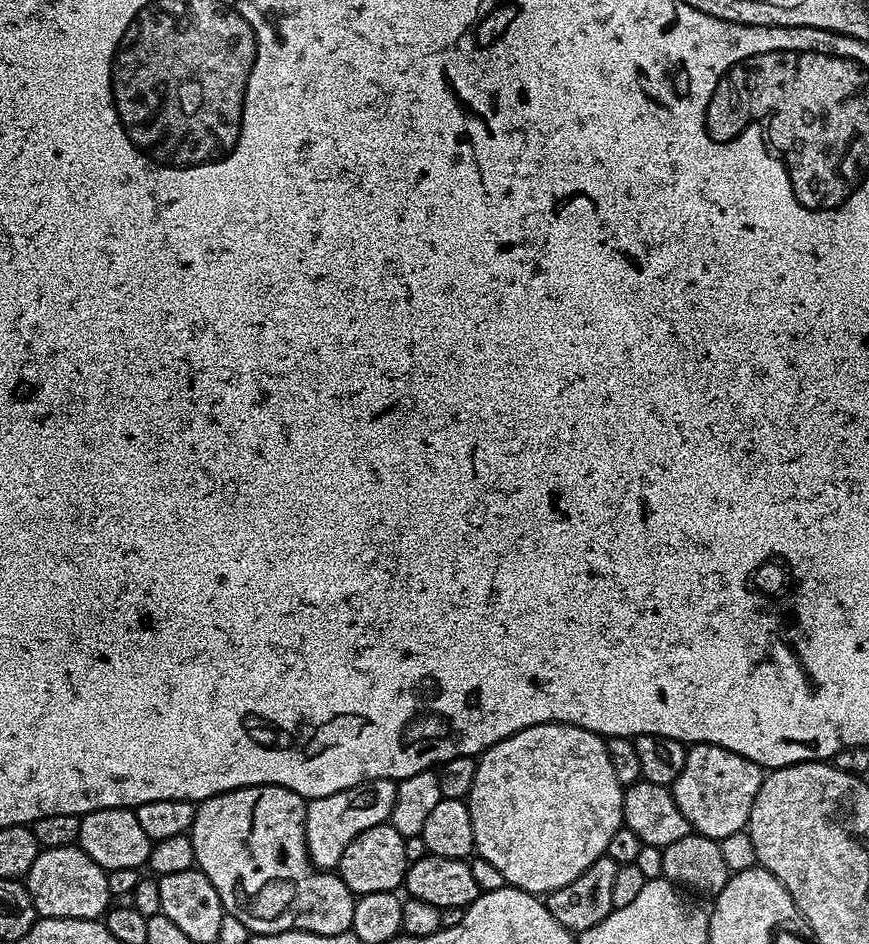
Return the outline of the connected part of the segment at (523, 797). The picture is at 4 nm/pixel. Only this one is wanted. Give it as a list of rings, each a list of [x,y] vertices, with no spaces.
[[[539,724],[530,726],[480,753],[476,762],[474,786],[466,798],[474,830],[474,848],[479,856],[486,858],[486,862],[491,862],[502,873],[505,885],[533,894],[547,894],[574,882],[574,878],[581,876],[594,861],[607,853],[610,838],[614,838],[614,834],[624,822],[624,788],[618,778],[614,778],[614,770],[610,767],[610,756],[606,754],[604,742],[605,737],[590,730],[582,730],[573,724]]]

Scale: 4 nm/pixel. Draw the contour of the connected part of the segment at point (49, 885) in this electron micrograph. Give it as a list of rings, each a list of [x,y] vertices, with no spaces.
[[[45,848],[38,854],[34,866],[30,866],[26,887],[37,913],[47,918],[74,918],[94,920],[103,917],[110,907],[108,872],[84,853],[83,848]]]

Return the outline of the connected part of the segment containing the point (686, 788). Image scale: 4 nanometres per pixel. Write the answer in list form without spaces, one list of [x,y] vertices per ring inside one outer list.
[[[694,744],[687,749],[684,765],[670,791],[678,810],[697,834],[719,841],[747,827],[754,798],[765,773],[760,765],[717,744]]]

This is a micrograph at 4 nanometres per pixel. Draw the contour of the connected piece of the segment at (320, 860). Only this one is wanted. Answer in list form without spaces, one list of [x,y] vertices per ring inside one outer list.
[[[367,780],[365,784],[342,790],[338,794],[318,796],[307,801],[308,813],[304,819],[304,833],[308,856],[318,868],[332,870],[339,865],[342,854],[358,834],[385,823],[395,806],[397,781]]]

